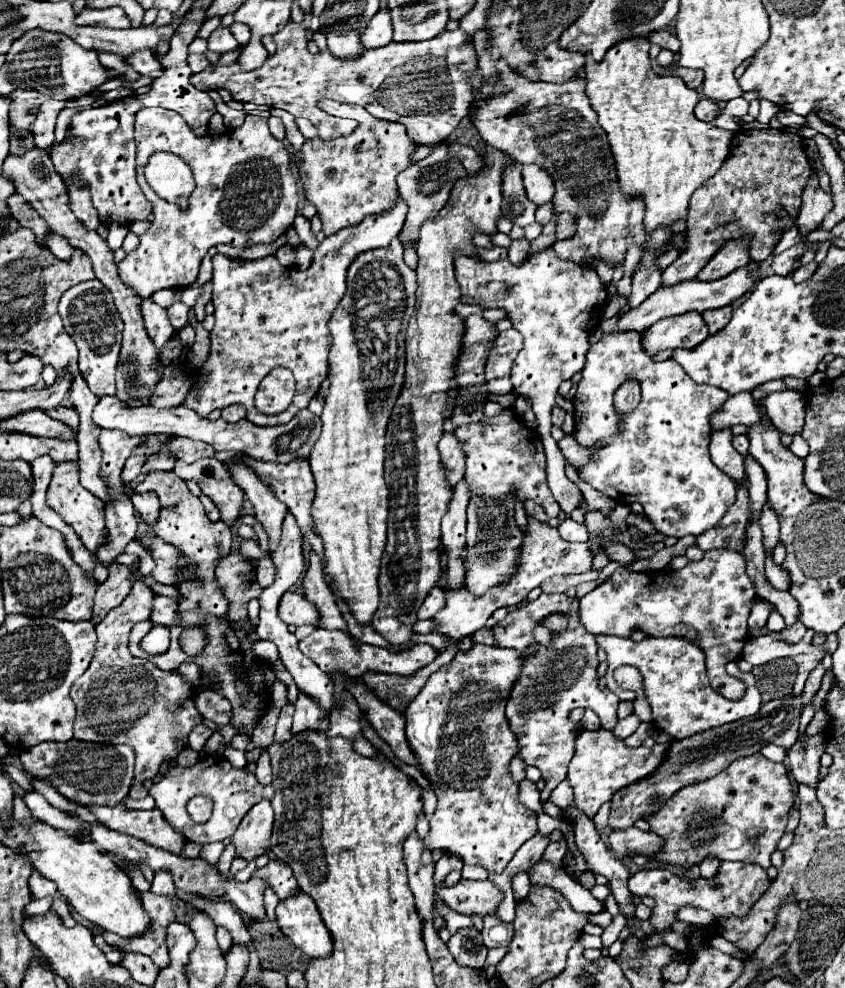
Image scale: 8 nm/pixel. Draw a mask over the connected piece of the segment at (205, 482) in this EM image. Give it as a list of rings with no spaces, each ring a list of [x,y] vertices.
[[[215,457],[199,459],[195,463],[183,463],[177,461],[175,475],[181,479],[193,479],[199,483],[201,491],[217,505],[221,511],[221,521],[227,525],[233,525],[243,509],[243,491],[231,481],[229,471],[223,467],[223,463]]]

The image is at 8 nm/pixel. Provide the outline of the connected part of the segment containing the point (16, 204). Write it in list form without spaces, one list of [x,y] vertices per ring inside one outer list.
[[[11,195],[11,197],[7,199],[7,203],[9,203],[9,207],[11,207],[13,217],[19,221],[19,225],[31,229],[31,231],[35,233],[35,237],[37,237],[37,243],[45,247],[45,237],[51,233],[51,229],[47,229],[45,219],[39,217],[39,213],[37,213],[27,201],[19,199],[19,195]]]

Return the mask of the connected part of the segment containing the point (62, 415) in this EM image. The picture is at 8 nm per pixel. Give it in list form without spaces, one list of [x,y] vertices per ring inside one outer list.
[[[55,407],[55,409],[47,411],[47,413],[49,413],[51,419],[61,421],[61,423],[65,423],[67,427],[71,427],[73,431],[77,431],[77,427],[79,427],[79,417],[77,417],[77,411],[73,411],[73,407]]]

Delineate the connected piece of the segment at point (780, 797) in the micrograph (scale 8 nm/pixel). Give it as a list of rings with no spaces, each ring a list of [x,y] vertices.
[[[761,753],[737,759],[725,771],[715,775],[715,779],[677,791],[663,803],[653,819],[647,819],[649,831],[663,839],[663,847],[655,859],[685,871],[707,857],[757,863],[763,869],[769,869],[771,855],[785,833],[793,805],[795,791],[783,763],[767,761]]]

